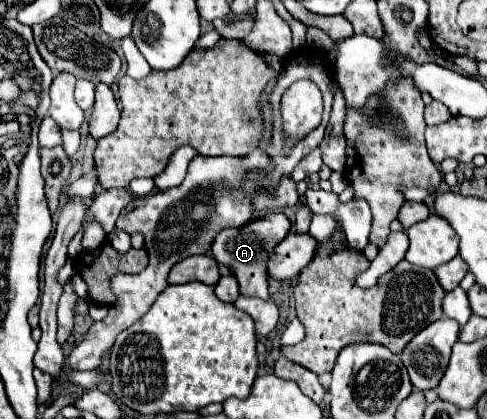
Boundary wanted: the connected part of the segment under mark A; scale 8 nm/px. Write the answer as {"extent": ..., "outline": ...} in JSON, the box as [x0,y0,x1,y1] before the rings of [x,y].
{"extent":[211,212,291,300],"outline":[[[271,212],[259,220],[253,220],[245,224],[243,228],[227,228],[217,234],[211,246],[211,254],[219,264],[225,264],[231,274],[239,282],[241,296],[255,296],[261,300],[269,300],[267,292],[267,256],[271,256],[275,244],[283,240],[291,230],[291,222],[281,212]]]}

